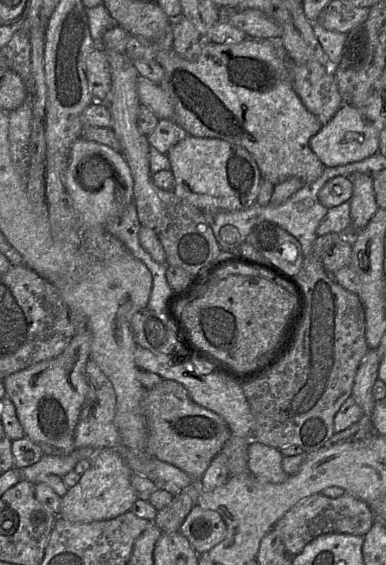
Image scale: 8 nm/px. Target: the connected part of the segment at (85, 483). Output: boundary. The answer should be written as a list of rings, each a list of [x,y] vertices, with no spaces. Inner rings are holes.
[[[105,448],[98,450],[89,460],[91,467],[81,475],[79,482],[61,497],[58,517],[72,522],[93,522],[113,519],[130,511],[139,497],[131,483],[132,471],[121,453],[117,449]]]

